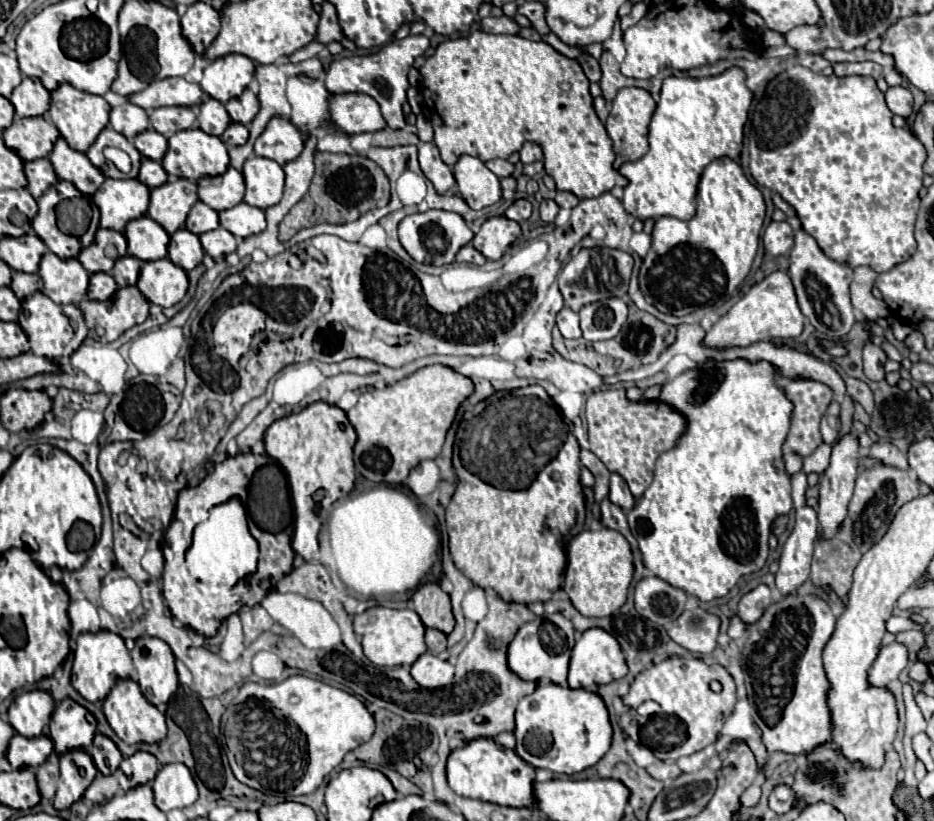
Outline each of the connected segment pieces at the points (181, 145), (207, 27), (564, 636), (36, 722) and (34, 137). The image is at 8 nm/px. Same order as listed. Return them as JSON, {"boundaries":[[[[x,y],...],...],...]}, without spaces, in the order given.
{"boundaries":[[[[179,130],[173,136],[167,139],[167,152],[163,160],[159,162],[167,170],[167,182],[185,178],[191,182],[197,182],[198,178],[203,176],[219,176],[229,168],[229,156],[225,144],[211,134],[205,134],[203,130]]],[[[195,2],[187,6],[187,12],[181,16],[181,26],[193,50],[197,54],[203,54],[203,50],[215,40],[221,30],[219,12],[207,2]]],[[[551,614],[551,618],[535,618],[519,628],[509,646],[509,668],[523,680],[549,678],[555,684],[567,686],[567,670],[571,648],[575,644],[575,628],[563,614]]],[[[31,690],[19,694],[9,706],[9,722],[17,734],[27,738],[47,732],[55,702],[45,690]]],[[[43,116],[15,118],[3,136],[5,146],[11,148],[25,162],[45,158],[53,150],[57,138],[59,130]]]]}

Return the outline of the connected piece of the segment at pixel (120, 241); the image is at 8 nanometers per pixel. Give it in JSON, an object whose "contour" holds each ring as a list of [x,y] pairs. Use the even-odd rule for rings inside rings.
{"contour":[[[125,226],[121,232],[117,232],[117,230],[113,230],[113,232],[107,232],[109,234],[109,240],[107,240],[107,246],[105,246],[105,254],[109,256],[109,258],[113,258],[116,260],[117,258],[123,256],[131,256],[131,252],[129,252],[129,236],[127,236],[127,232],[129,232],[129,228]],[[107,250],[114,250],[114,256]]]}

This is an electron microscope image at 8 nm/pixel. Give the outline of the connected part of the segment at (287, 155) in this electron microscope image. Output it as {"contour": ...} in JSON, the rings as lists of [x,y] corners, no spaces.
{"contour":[[[273,118],[265,132],[255,140],[255,154],[271,158],[277,164],[285,164],[301,154],[305,140],[307,134],[295,128],[289,120]]]}

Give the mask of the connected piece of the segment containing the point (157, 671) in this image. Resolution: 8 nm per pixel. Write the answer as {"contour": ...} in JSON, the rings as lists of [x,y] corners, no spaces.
{"contour":[[[143,636],[135,640],[131,658],[143,696],[155,706],[165,704],[179,688],[171,648],[161,638]]]}

